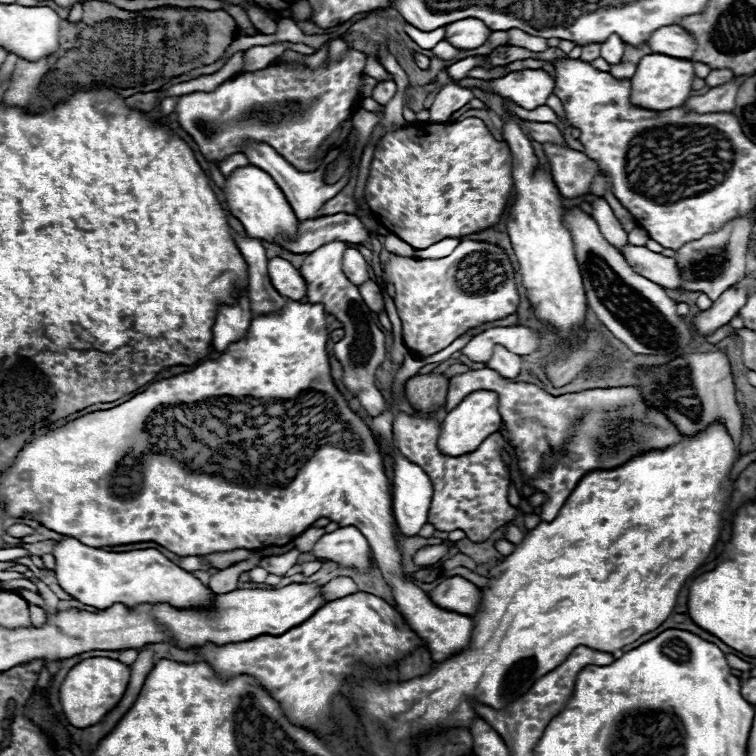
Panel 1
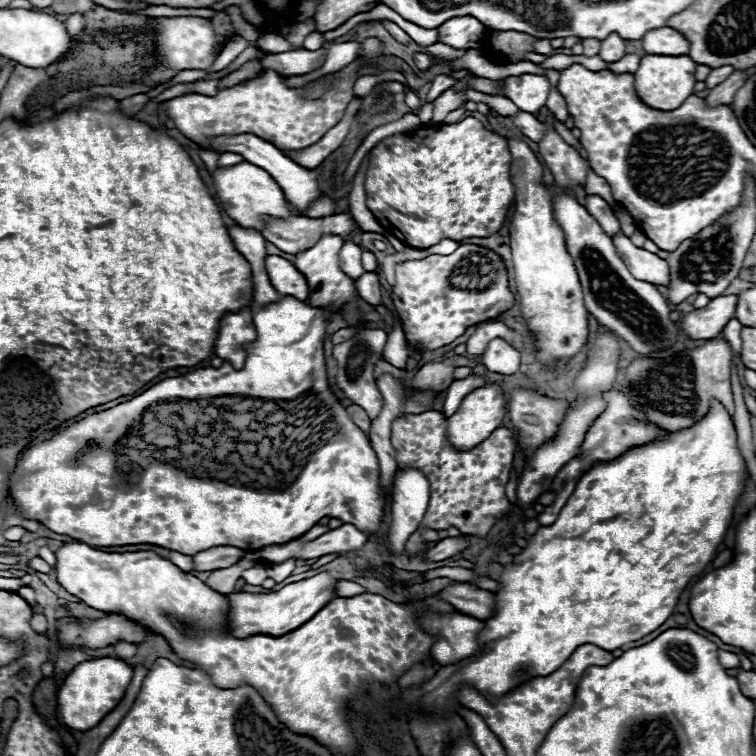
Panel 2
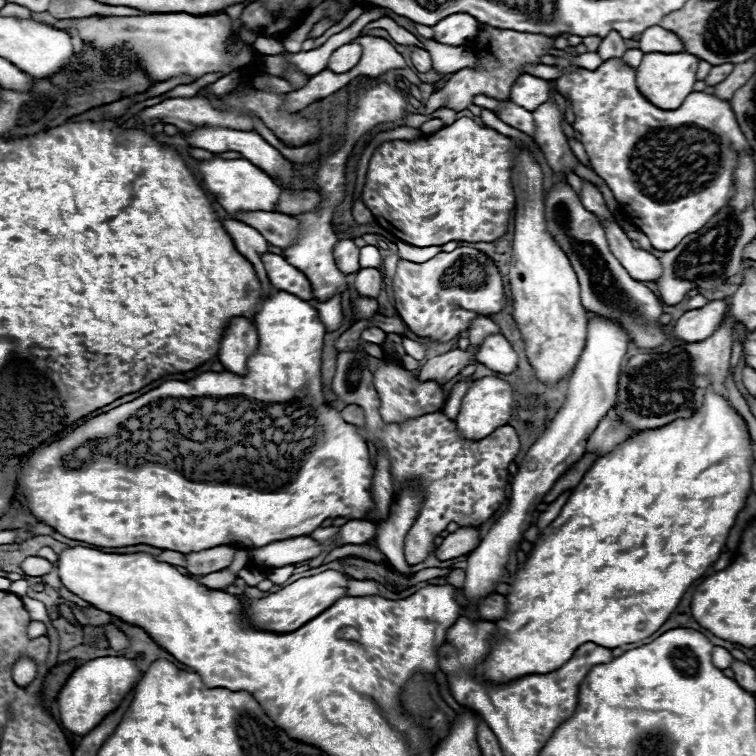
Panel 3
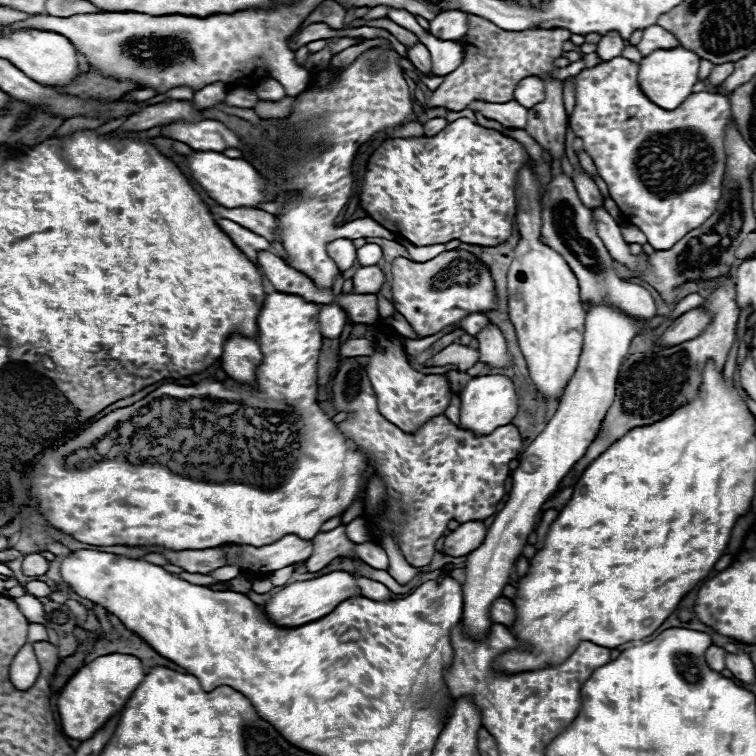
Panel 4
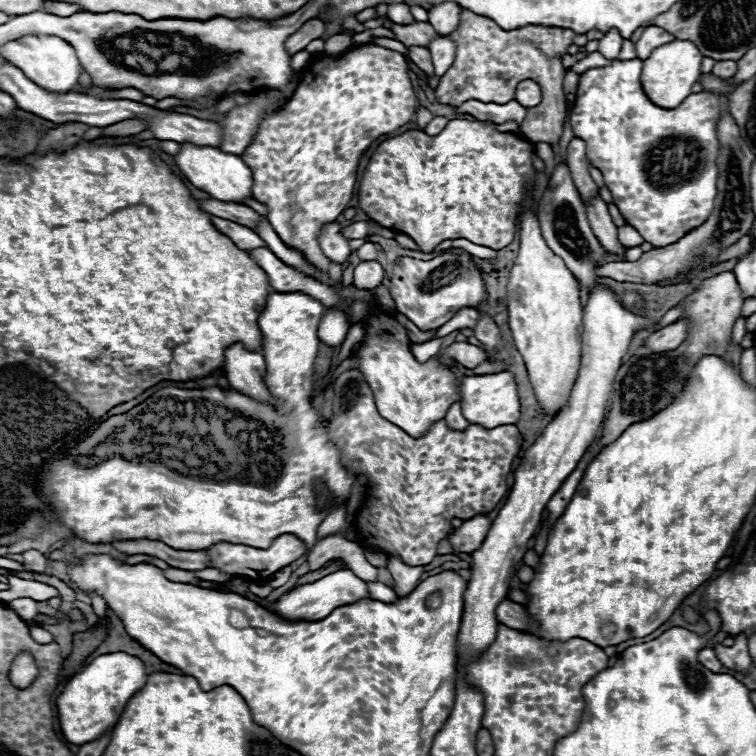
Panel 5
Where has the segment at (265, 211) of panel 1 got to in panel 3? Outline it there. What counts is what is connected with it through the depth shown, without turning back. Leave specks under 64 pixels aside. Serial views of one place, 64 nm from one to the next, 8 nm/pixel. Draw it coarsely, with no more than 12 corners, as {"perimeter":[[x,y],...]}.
{"perimeter":[[244,158],[198,160],[230,214],[272,212],[282,188]]}

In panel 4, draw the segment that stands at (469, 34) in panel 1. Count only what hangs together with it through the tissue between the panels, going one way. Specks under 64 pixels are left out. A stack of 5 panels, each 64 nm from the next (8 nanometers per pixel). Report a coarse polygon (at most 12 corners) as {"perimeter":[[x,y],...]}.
{"perimeter":[[442,10],[430,20],[430,34],[458,40],[466,30],[466,12]]}

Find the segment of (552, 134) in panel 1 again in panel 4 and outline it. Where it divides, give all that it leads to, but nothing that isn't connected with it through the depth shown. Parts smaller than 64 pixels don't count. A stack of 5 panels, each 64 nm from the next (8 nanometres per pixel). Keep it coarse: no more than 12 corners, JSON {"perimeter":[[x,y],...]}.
{"perimeter":[[474,100],[466,108],[508,128],[524,128],[528,110],[506,104]]}

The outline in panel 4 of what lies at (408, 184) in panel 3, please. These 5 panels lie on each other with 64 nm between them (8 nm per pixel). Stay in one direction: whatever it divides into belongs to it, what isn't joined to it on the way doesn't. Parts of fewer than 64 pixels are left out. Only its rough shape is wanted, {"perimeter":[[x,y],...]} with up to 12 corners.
{"perimeter":[[518,140],[382,142],[360,206],[416,246],[512,234]]}

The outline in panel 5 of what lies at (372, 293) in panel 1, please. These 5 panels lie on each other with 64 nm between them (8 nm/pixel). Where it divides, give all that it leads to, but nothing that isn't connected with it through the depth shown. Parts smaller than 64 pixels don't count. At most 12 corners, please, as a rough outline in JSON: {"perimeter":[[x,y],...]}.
{"perimeter":[[360,262],[354,286],[372,290],[384,278],[380,262]]}

